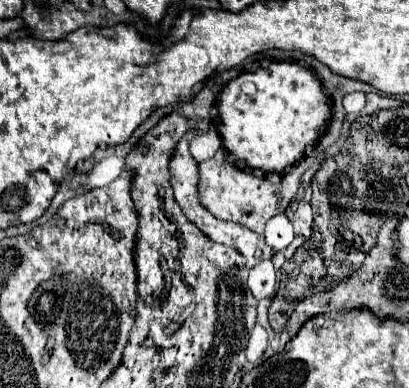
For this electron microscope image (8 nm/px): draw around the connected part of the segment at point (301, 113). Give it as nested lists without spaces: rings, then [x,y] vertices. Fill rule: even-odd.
[[[273,61],[267,69],[243,73],[237,79],[229,81],[221,91],[217,109],[219,109],[217,129],[225,149],[239,161],[245,161],[251,169],[261,169],[265,173],[281,173],[285,167],[291,167],[297,161],[301,161],[307,145],[315,145],[319,133],[325,131],[327,125],[331,123],[331,101],[325,95],[323,83],[311,69],[293,61]],[[249,81],[257,87],[253,95],[243,93],[243,85]]]

